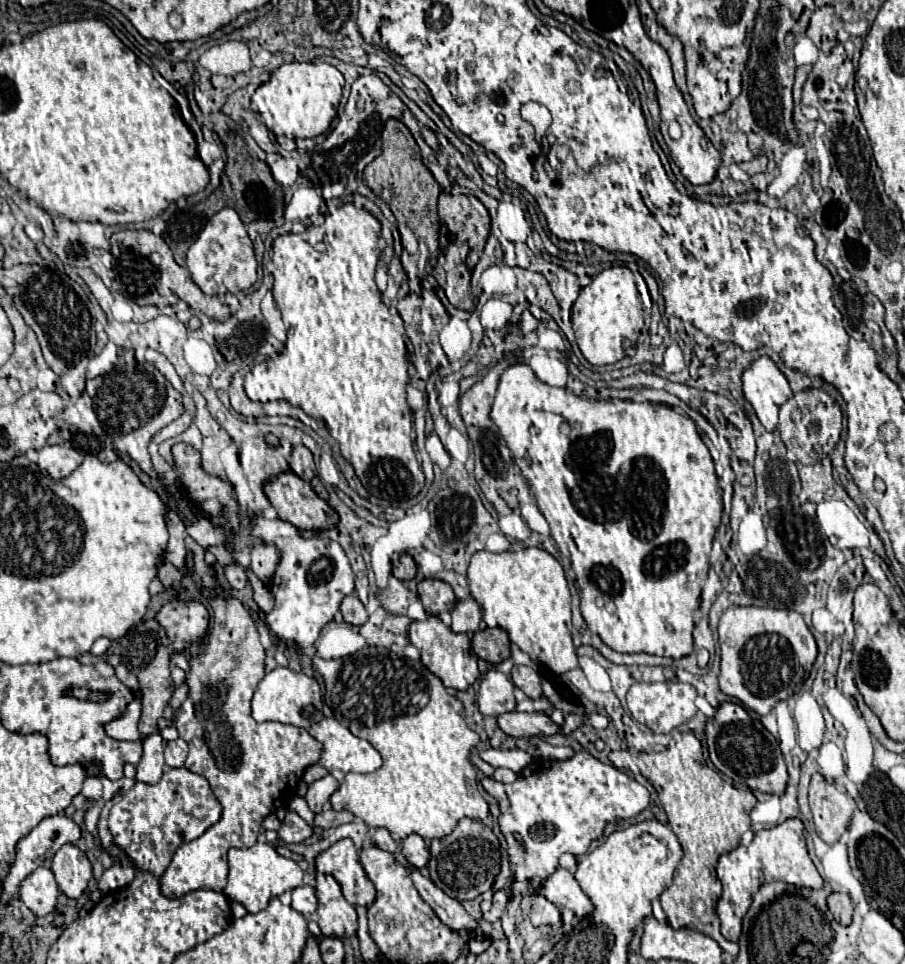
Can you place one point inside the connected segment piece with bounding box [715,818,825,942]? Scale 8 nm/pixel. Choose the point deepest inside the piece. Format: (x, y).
(778, 854)

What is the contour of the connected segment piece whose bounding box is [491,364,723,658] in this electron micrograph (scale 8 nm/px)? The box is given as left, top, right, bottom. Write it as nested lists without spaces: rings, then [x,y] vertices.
[[[515,364],[515,366],[509,366],[499,380],[491,418],[499,426],[505,442],[507,444],[511,442],[511,446],[519,446],[519,458],[523,458],[523,470],[531,470],[531,462],[527,462],[527,430],[531,430],[535,422],[543,422],[543,398],[547,398],[547,422],[563,422],[559,430],[563,430],[563,438],[567,438],[567,446],[563,446],[563,462],[567,462],[567,466],[563,466],[563,470],[567,470],[567,482],[563,482],[563,486],[567,486],[567,502],[563,502],[563,506],[555,506],[555,518],[563,518],[563,534],[559,536],[559,540],[553,539],[559,551],[571,558],[571,566],[577,574],[577,584],[581,590],[581,612],[589,630],[599,634],[601,640],[617,652],[629,652],[629,654],[645,652],[645,654],[667,656],[667,658],[689,656],[693,652],[693,644],[691,644],[693,612],[699,608],[699,602],[701,602],[701,592],[707,578],[707,570],[709,570],[711,542],[717,532],[717,526],[721,524],[721,512],[723,512],[721,486],[715,474],[713,458],[707,446],[703,444],[695,422],[689,416],[683,416],[671,410],[669,406],[661,406],[653,402],[587,400],[587,398],[575,396],[573,392],[569,396],[565,388],[555,388],[555,386],[547,386],[545,382],[539,382],[527,364]]]

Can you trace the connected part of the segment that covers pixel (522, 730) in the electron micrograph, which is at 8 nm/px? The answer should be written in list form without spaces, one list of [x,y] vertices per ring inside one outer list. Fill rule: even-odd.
[[[507,712],[497,718],[499,728],[513,736],[513,738],[529,738],[529,736],[553,736],[561,732],[561,726],[557,726],[551,716],[543,712]]]

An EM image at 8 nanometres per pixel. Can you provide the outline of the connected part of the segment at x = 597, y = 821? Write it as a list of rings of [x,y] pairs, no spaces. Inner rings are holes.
[[[575,754],[569,760],[535,760],[517,774],[513,784],[493,788],[495,798],[481,785],[485,775],[476,768],[477,788],[489,804],[499,802],[499,828],[507,840],[509,850],[519,850],[519,870],[511,870],[511,886],[493,894],[491,914],[501,918],[505,906],[515,896],[535,896],[541,884],[557,870],[561,854],[569,852],[581,856],[589,844],[603,834],[607,822],[617,818],[633,818],[649,806],[649,792],[645,786],[629,778],[615,766],[601,764],[591,754]],[[513,832],[523,836],[523,846],[517,844]]]

